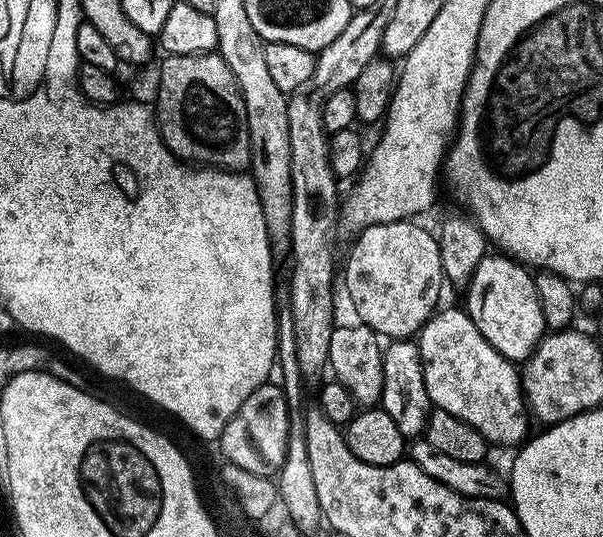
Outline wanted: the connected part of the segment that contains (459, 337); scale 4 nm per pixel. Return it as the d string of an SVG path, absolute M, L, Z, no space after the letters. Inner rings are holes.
M443 308L433 314L418 333L426 394L435 407L474 426L489 445L523 445L529 435L530 413L524 402L524 386L517 365L498 354L498 350L482 338L467 311Z

